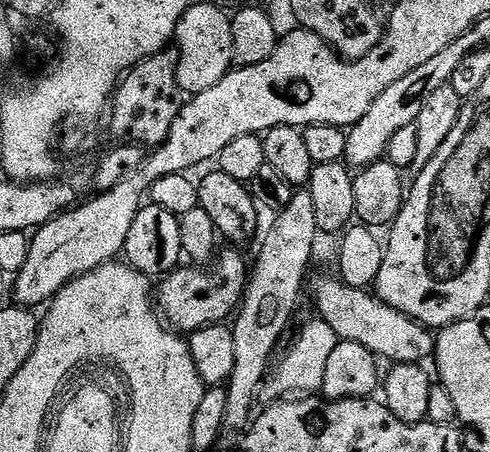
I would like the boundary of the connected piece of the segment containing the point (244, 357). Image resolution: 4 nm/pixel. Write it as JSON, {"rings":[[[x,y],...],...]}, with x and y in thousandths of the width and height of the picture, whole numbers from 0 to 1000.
{"rings":[[[627,418],[600,425],[594,451],[559,482],[563,485],[547,511],[533,551],[524,564],[520,591],[512,595],[506,622],[502,624],[500,650],[494,653],[494,668],[478,704],[473,726],[480,746],[480,816],[473,819],[473,834],[461,850],[463,898],[457,923],[459,947],[465,956],[498,956],[514,929],[516,896],[541,838],[547,836],[561,783],[557,785],[569,750],[580,741],[598,692],[610,670],[614,644],[622,639],[629,615],[627,600],[639,564],[643,533],[651,527],[649,491],[643,489],[643,454],[637,451],[635,431]]]}

